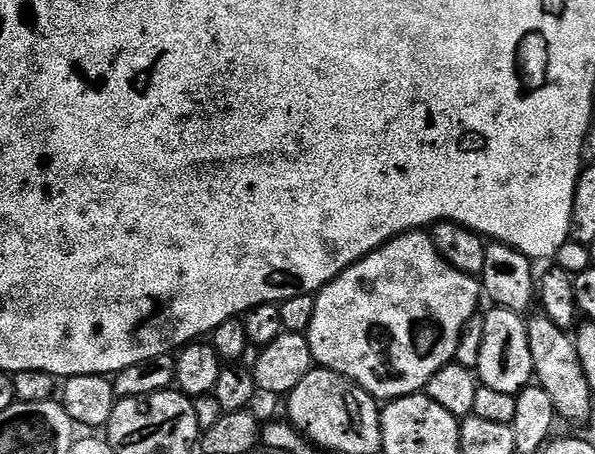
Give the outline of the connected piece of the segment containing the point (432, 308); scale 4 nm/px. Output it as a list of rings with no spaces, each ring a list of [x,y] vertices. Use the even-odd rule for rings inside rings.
[[[421,229],[408,231],[406,235],[397,235],[391,242],[375,249],[367,257],[363,257],[355,265],[347,268],[339,277],[335,277],[326,287],[316,292],[315,317],[311,317],[311,325],[307,332],[314,364],[326,371],[339,373],[343,377],[347,377],[352,383],[358,383],[368,395],[373,396],[378,401],[392,401],[401,399],[404,395],[415,395],[424,392],[425,387],[431,381],[431,377],[435,377],[435,373],[439,373],[439,369],[443,369],[456,360],[459,337],[463,333],[469,318],[478,310],[477,302],[482,302],[483,299],[480,282],[472,275],[465,275],[462,271],[445,269],[441,279],[436,279],[433,274],[437,271],[437,263],[439,264],[439,256],[433,250],[432,234]]]

